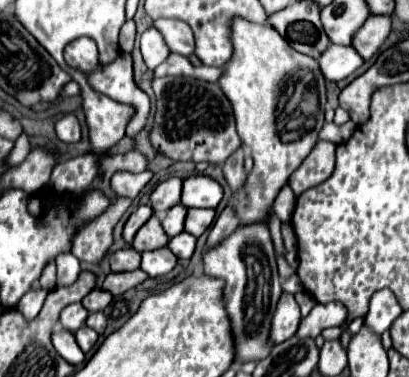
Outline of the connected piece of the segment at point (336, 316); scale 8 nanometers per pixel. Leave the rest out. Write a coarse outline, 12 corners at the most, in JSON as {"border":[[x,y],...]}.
{"border":[[317,303],[297,337],[317,337],[347,319],[343,303]]}

